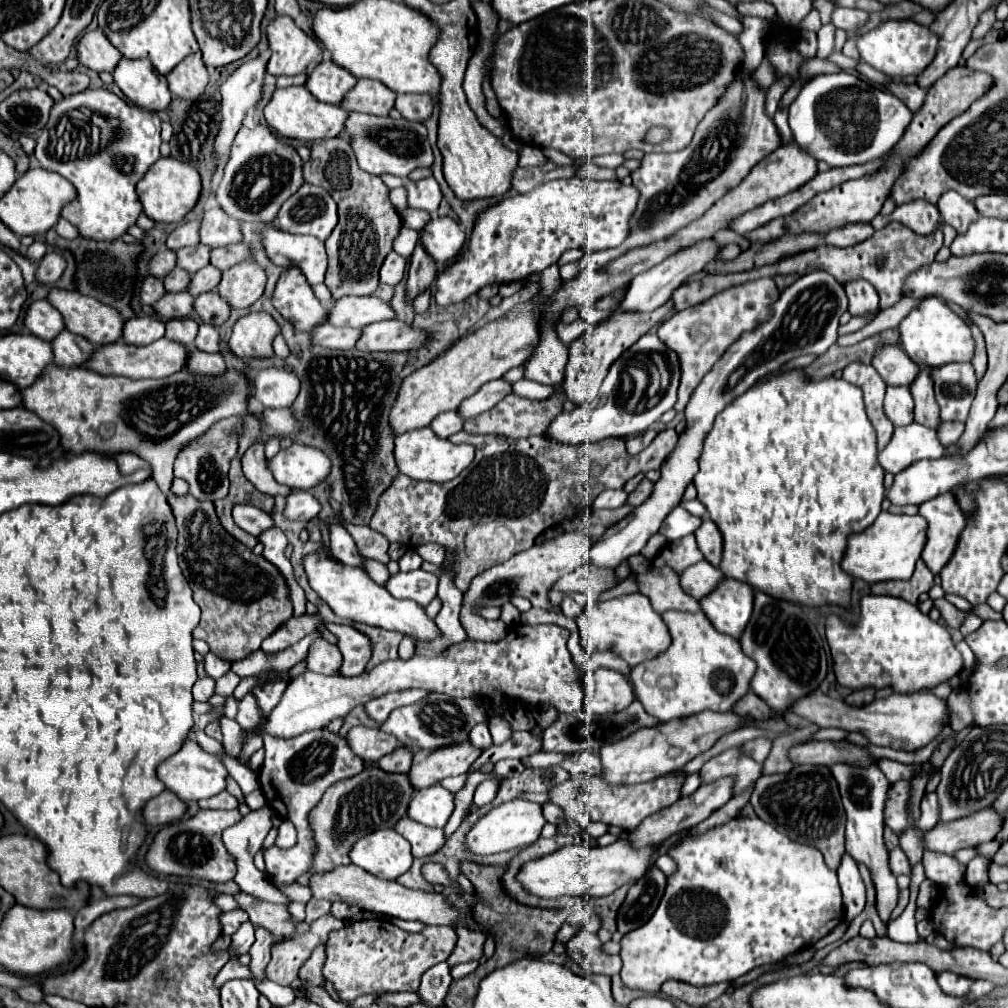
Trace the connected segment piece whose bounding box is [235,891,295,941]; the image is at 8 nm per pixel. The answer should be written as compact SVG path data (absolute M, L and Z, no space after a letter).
M243 891L237 893L235 899L241 905L241 909L249 915L249 919L255 927L261 925L261 927L269 929L275 935L275 939L279 939L279 941L289 941L295 937L295 925L293 925L291 915L285 905L267 903L257 897L251 897Z

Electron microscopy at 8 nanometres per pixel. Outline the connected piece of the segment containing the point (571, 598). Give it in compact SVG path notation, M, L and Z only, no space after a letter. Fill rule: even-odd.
M565 591L563 593L563 599L561 599L561 611L567 615L567 617L577 617L587 605L587 597L583 593L573 593L573 591Z

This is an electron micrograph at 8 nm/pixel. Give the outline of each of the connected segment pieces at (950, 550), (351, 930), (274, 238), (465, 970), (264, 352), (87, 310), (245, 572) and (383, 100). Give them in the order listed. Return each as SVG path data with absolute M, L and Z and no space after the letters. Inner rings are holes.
M943 493L927 503L921 503L919 515L929 521L929 539L921 559L937 575L955 553L955 543L959 543L965 519L951 493Z
M363 919L329 935L323 975L333 985L343 1005L349 1005L359 995L417 991L421 975L429 967L447 961L455 943L457 935L451 927L425 927L419 933L407 933L387 919Z
M273 225L261 229L259 235L271 263L281 269L299 267L311 285L323 283L327 271L327 253L323 241L307 235L291 235L275 229Z
M471 961L471 963L461 963L461 965L455 965L455 967L451 967L451 975L453 975L453 979L465 977L465 975L469 975L471 971L475 971L475 967L477 967L477 965L479 965L477 961Z
M249 313L245 317L239 317L233 325L233 333L229 339L229 347L239 357L271 357L273 355L273 337L279 333L277 321L269 313Z
M53 289L49 293L49 303L63 315L65 327L71 333L85 337L97 347L117 343L123 337L123 317L93 297L77 291Z
M169 495L167 503L171 505L179 529L179 567L189 581L195 603L201 607L201 621L195 627L193 637L207 641L211 653L229 663L245 659L261 647L261 641L271 635L275 627L281 627L287 619L293 617L287 581L273 563L269 563L261 555L253 555L249 547L243 547L243 543L233 539L221 527L211 501L199 501L193 495ZM217 559L243 559L241 563L245 563L245 567L241 571L235 571L233 567L227 569L219 565ZM237 579L241 579L241 585L233 585L231 591L225 591L225 587L223 591L219 591L219 585L239 583Z
M359 79L357 85L343 97L343 107L347 111L367 113L367 115L387 115L395 105L397 93L387 89L381 81Z

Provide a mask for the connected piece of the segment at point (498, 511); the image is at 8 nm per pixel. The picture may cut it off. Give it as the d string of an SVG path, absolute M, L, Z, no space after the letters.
M665 429L645 451L629 455L625 439L621 437L609 437L589 445L561 445L543 435L515 441L509 437L469 435L459 431L451 435L449 441L475 445L475 463L447 483L417 483L407 475L395 477L391 487L381 495L369 527L383 533L391 543L403 543L409 549L415 549L421 543L443 543L447 551L453 549L457 553L455 585L463 593L475 575L493 566L493 563L487 563L487 567L479 565L467 559L463 551L465 533L481 521L481 517L487 515L489 519L501 521L501 563L505 562L515 553L533 547L535 539L549 527L561 525L567 519L567 513L571 513L567 505L589 511L597 493L605 489L621 489L639 471L645 473L649 469L659 469L675 449L677 439L679 435L675 429Z

